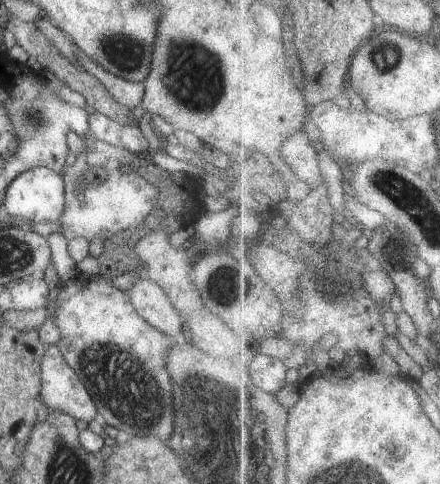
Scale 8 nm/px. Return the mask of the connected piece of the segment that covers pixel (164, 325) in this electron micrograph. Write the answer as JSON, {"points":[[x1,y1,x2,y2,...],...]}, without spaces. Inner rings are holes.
{"points":[[141,277,126,292,134,308,152,328,170,334,172,339,182,332,178,311,157,282]]}

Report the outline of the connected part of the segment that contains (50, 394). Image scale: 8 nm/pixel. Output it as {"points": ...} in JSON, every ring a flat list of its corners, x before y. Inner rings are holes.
{"points":[[50,345,44,353,42,362,42,381,39,394,39,403,44,403,50,411,58,411,70,415,76,420,84,420,91,423,96,418,97,406,90,396,88,389,84,386,78,374,68,366,68,363,62,358,60,349,57,345]]}

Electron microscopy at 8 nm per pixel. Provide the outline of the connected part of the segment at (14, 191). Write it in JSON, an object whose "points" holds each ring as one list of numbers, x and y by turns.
{"points":[[34,167,19,174,9,185,4,197,2,212,10,214,10,216,18,216,27,221,33,220,35,223,55,222,59,223,59,218,65,211,66,197,65,197,65,182,61,177,61,173,51,171,48,167]]}

